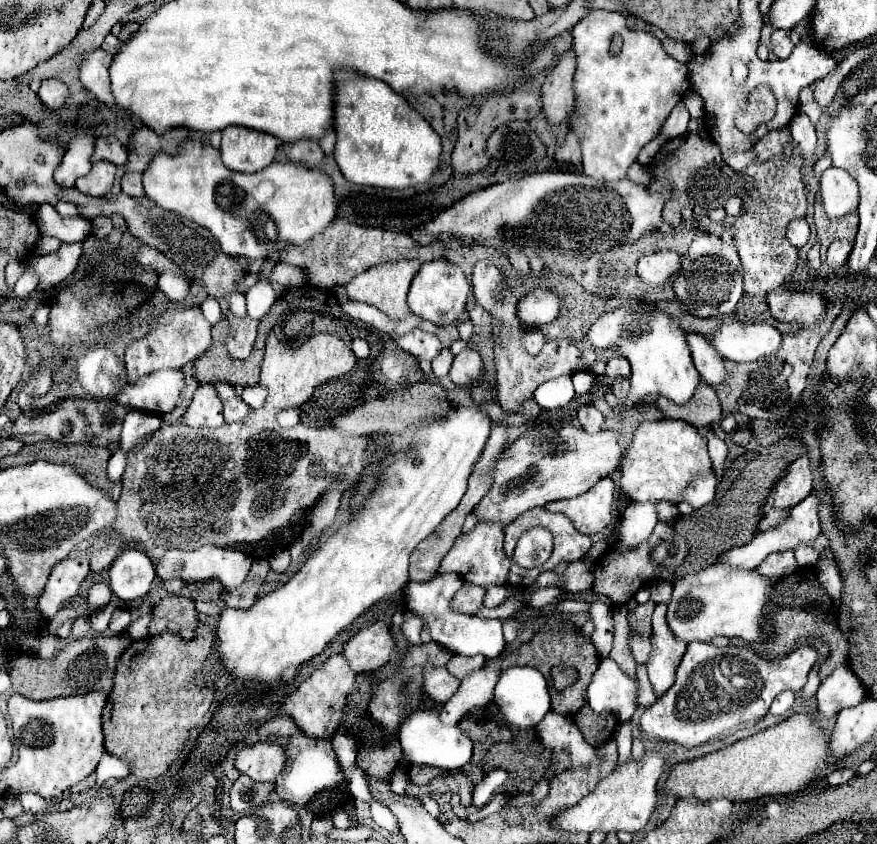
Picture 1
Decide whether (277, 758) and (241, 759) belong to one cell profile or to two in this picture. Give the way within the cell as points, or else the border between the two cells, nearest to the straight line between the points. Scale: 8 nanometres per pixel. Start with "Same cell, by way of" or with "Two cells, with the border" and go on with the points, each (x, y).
Same cell, by way of (265, 751)

